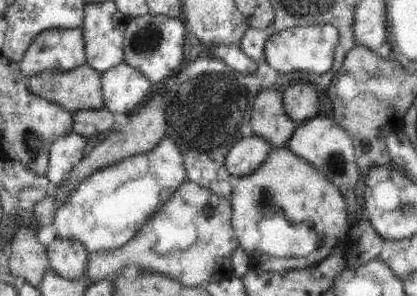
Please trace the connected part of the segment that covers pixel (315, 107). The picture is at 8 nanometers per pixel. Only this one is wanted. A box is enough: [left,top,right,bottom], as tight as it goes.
[282,83,319,124]

